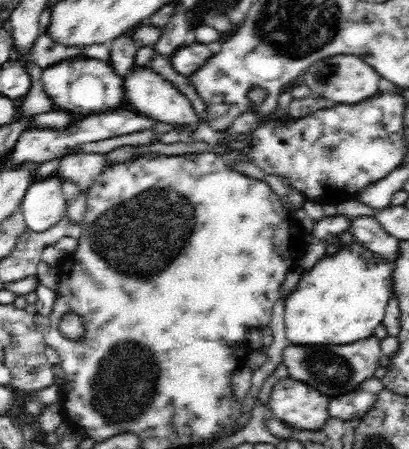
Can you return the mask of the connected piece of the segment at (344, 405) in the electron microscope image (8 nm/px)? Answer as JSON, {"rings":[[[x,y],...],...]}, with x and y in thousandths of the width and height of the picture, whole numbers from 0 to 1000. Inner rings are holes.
{"rings":[[[927,833],[900,840],[866,871],[809,886],[802,904],[807,927],[858,938],[883,933],[910,909],[939,864]]]}

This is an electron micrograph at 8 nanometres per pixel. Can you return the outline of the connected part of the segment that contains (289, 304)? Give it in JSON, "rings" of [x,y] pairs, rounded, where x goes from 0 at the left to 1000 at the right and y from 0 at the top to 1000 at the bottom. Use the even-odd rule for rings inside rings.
{"rings":[[[875,537],[804,559],[763,599],[741,604],[731,630],[694,668],[699,753],[724,766],[839,768],[910,748],[914,731],[936,715],[949,675],[961,664],[961,599],[958,584],[900,557]]]}

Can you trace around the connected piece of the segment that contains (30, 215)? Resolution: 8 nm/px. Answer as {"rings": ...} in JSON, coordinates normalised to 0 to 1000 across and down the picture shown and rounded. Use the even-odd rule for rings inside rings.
{"rings":[[[127,388],[86,396],[66,419],[44,468],[66,508],[103,517],[149,490],[164,468],[164,445],[152,430],[154,405],[144,388]]]}

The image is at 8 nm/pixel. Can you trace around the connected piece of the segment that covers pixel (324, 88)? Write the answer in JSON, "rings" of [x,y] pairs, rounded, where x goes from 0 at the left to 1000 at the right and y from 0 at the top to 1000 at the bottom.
{"rings":[[[841,120],[792,129],[763,143],[738,174],[743,174],[743,187],[778,214],[846,232],[870,232],[919,214],[929,205],[936,180],[932,169],[907,147],[890,143],[875,125]]]}

